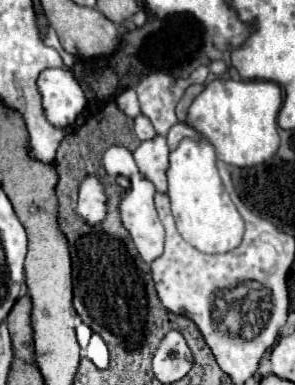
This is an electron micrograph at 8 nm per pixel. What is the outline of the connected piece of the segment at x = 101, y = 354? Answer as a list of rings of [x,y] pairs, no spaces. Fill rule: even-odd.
[[[92,334],[84,354],[98,366],[98,368],[106,368],[108,366],[108,348],[104,344],[104,340],[98,334]]]

